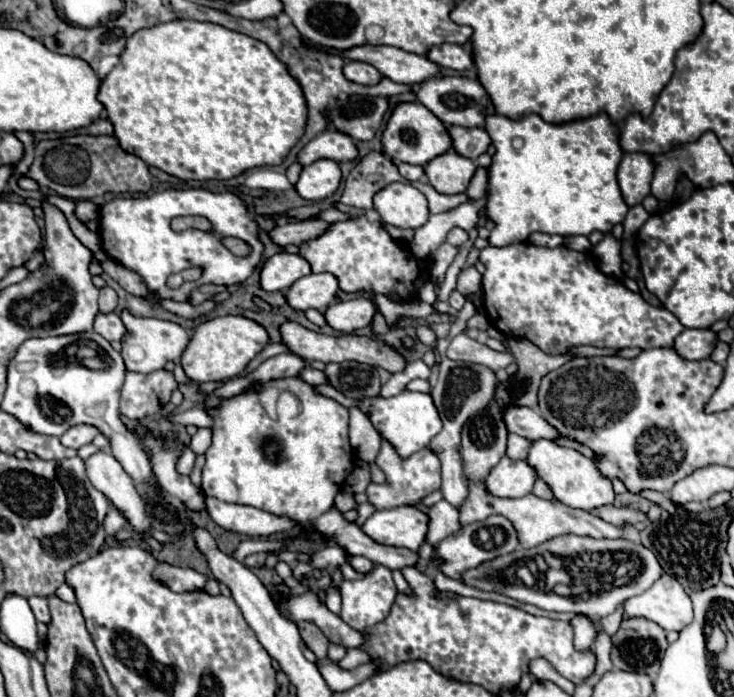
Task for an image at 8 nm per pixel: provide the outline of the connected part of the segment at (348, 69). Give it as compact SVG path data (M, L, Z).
M347 61L343 67L343 73L349 81L359 85L377 85L383 79L373 65L363 61Z

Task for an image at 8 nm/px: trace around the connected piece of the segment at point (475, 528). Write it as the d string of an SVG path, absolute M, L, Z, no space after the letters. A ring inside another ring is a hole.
M491 515L487 517L485 521L479 521L479 523L471 523L467 527L463 527L461 531L449 535L447 539L443 539L437 549L435 549L435 557L441 557L443 563L441 563L441 571L451 577L451 579L459 579L463 571L471 569L471 567L477 567L485 561L491 561L499 555L505 555L505 553L511 553L519 547L519 537L517 537L517 531L513 527L513 523L509 523L509 519L505 519L503 515Z

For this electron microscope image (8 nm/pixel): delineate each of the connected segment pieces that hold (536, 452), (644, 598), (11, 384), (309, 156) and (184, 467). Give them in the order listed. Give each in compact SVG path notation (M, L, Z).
M539 439L539 441L533 441L527 461L529 461L529 465L533 465L537 469L537 475L551 487L553 495L569 507L593 511L597 507L615 503L615 491L613 491L611 481L605 475L601 475L601 471L597 469L597 465L591 459L587 459L585 455L581 455L575 449L561 447L555 441Z
M663 575L651 589L623 603L629 617L647 617L665 631L681 631L693 621L693 605L687 591L671 575Z
M95 331L27 339L19 347L17 357L9 363L7 389L1 401L1 409L15 415L31 431L43 435L61 437L73 425L95 425L109 439L111 455L121 463L135 485L143 487L153 517L161 519L163 523L183 523L175 505L163 503L165 497L153 477L149 455L143 451L137 437L129 433L129 429L121 421L119 397L123 379L125 363L121 355L111 347L107 339L103 339Z
M327 129L301 149L299 163L311 165L319 159L333 159L337 163L347 163L347 161L355 161L357 157L359 157L359 149L349 135L337 129Z
M183 445L181 447L181 455L177 459L177 471L181 475L189 475L191 469L193 469L193 463L195 463L195 453L187 445Z

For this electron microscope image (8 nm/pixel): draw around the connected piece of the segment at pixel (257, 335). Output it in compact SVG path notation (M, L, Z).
M233 315L215 317L215 319L201 323L193 331L191 341L181 357L181 365L183 365L185 375L197 383L225 381L243 373L247 363L253 357L257 357L267 345L269 345L269 335L263 325L247 317L233 317Z

